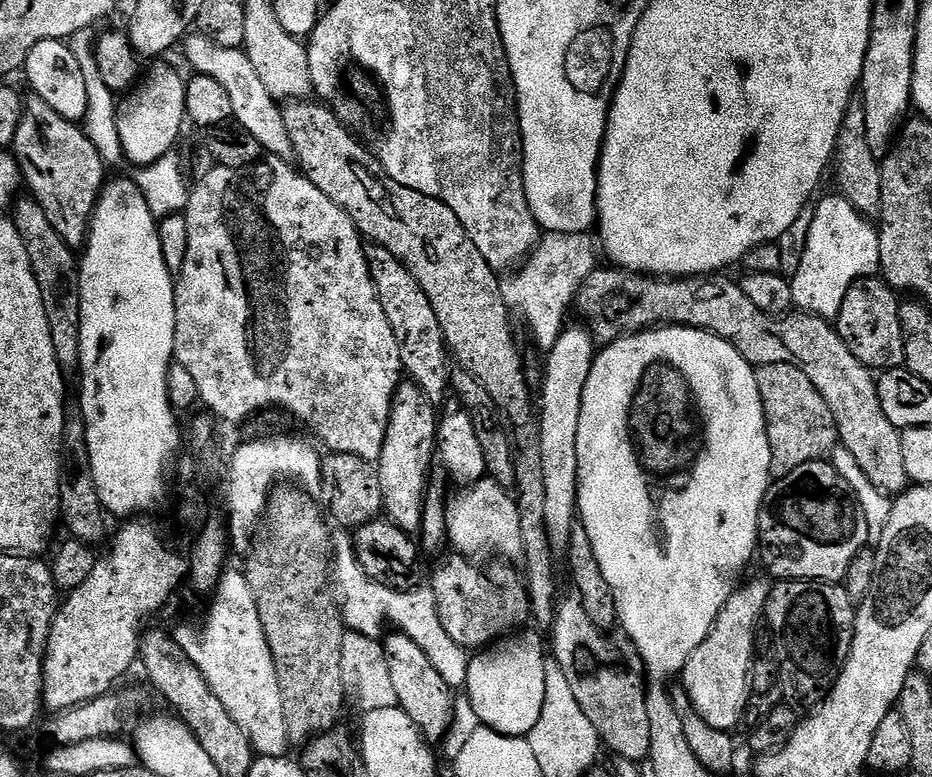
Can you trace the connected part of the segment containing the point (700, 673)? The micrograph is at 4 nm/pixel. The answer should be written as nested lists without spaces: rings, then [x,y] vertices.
[[[752,580],[741,583],[731,598],[722,606],[710,634],[690,654],[682,673],[682,686],[698,714],[710,722],[714,730],[732,732],[741,727],[748,699],[752,697],[752,665],[758,659],[756,653],[756,623],[761,623],[764,608],[768,604],[769,581]]]

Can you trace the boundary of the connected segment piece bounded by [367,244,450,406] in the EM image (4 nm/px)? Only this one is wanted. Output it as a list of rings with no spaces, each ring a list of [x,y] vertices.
[[[372,244],[367,253],[370,278],[382,302],[382,310],[386,310],[390,330],[394,330],[394,338],[398,338],[403,375],[416,384],[418,390],[422,390],[429,404],[443,405],[449,395],[447,392],[450,392],[450,353],[442,334],[442,326],[438,326],[438,314],[434,314],[434,306],[430,306],[430,298],[426,298],[422,286],[418,286],[410,270],[406,270],[400,260],[390,254],[390,250]]]

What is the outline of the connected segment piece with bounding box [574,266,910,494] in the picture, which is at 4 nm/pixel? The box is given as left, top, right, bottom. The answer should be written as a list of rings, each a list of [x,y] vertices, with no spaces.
[[[600,266],[595,272],[590,273],[585,281],[580,284],[580,291],[576,295],[574,308],[584,315],[583,323],[592,334],[592,339],[597,345],[613,344],[616,340],[621,340],[624,336],[632,336],[636,332],[647,332],[650,328],[663,328],[665,326],[675,326],[677,328],[700,328],[704,332],[712,332],[718,338],[722,338],[726,342],[730,342],[730,346],[734,346],[734,350],[738,350],[738,354],[742,354],[742,358],[746,358],[749,364],[759,366],[761,364],[788,363],[790,366],[797,367],[802,370],[810,378],[810,382],[814,384],[814,389],[818,390],[822,398],[825,399],[826,405],[830,408],[830,413],[834,416],[834,422],[837,423],[837,434],[839,443],[846,450],[850,450],[850,454],[854,454],[854,458],[858,462],[858,466],[862,466],[862,474],[866,474],[866,478],[870,478],[870,482],[874,482],[876,488],[881,488],[885,494],[899,494],[909,487],[910,481],[906,474],[906,465],[902,458],[902,438],[900,437],[901,429],[895,428],[890,422],[890,418],[886,418],[886,414],[882,414],[882,406],[878,402],[878,390],[876,389],[877,377],[874,375],[873,369],[868,368],[862,362],[858,362],[858,358],[854,358],[854,354],[850,354],[850,346],[846,346],[846,342],[842,342],[840,333],[829,321],[822,319],[820,316],[813,316],[810,312],[801,312],[793,310],[783,316],[771,316],[762,310],[758,310],[758,306],[754,306],[754,302],[750,302],[750,298],[746,298],[746,294],[742,294],[739,283],[734,279],[727,280],[724,274],[709,274],[706,276],[686,276],[683,278],[657,278],[647,274],[638,272],[625,272],[622,268],[615,266]]]

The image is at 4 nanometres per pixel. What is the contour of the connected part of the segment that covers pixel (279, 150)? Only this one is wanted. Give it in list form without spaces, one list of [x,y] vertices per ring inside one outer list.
[[[192,34],[183,41],[184,56],[192,67],[193,73],[214,78],[230,94],[230,106],[232,107],[232,120],[241,128],[245,128],[254,138],[258,138],[261,149],[272,158],[288,158],[292,156],[292,143],[290,134],[286,134],[286,124],[281,105],[266,90],[262,78],[254,71],[250,58],[241,49],[223,48],[210,38],[199,34]]]

